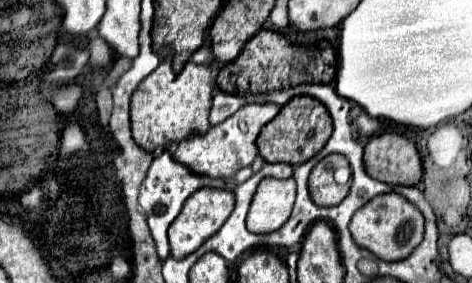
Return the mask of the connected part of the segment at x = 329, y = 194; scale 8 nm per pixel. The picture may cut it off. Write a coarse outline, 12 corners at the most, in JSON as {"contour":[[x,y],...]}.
{"contour":[[328,154],[312,168],[308,190],[318,206],[336,206],[350,192],[334,170],[350,164]]}

